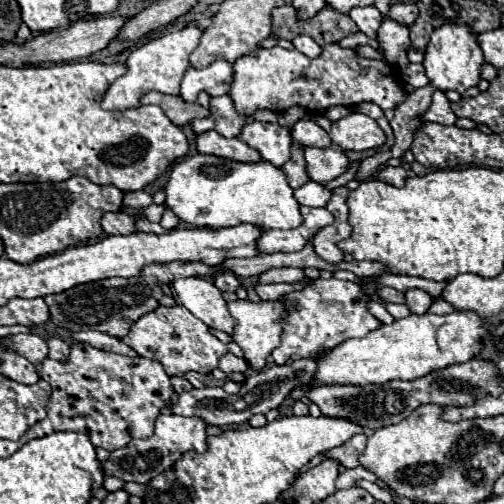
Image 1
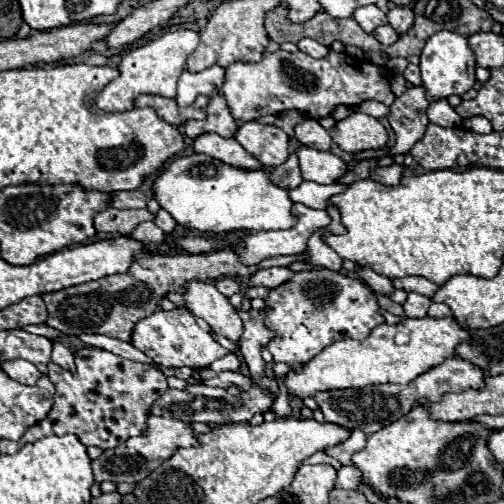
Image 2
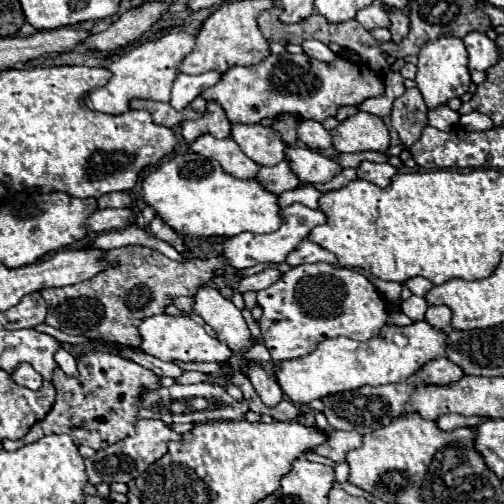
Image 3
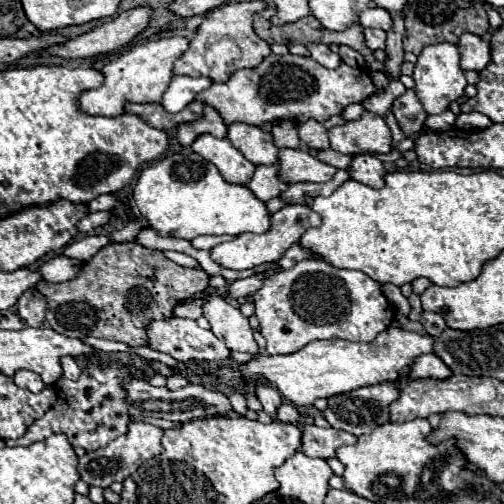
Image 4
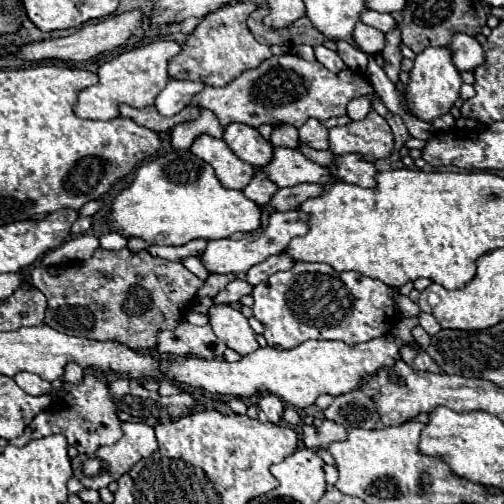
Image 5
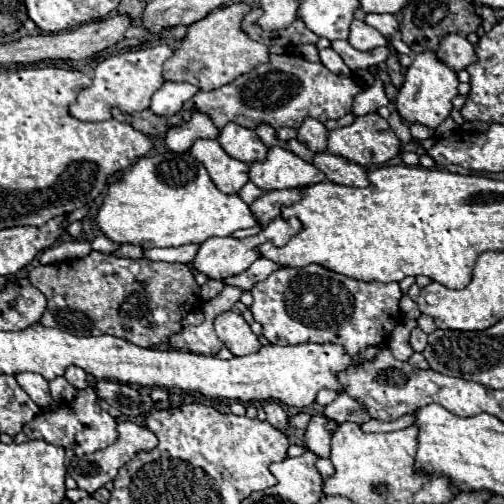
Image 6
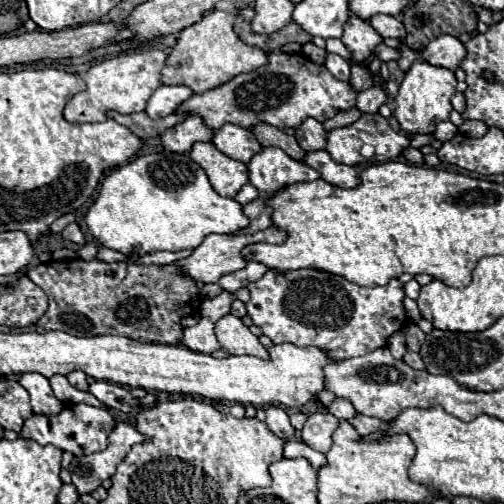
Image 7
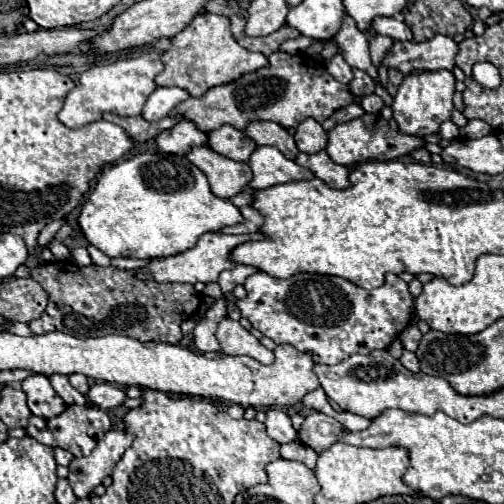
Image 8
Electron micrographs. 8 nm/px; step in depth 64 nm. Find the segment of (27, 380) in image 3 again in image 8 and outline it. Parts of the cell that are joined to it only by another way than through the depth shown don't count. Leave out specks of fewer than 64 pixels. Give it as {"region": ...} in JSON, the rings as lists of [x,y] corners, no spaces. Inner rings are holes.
{"region":[[[38,374],[30,376],[22,382],[22,390],[28,398],[28,408],[34,416],[40,418],[54,418],[66,410],[64,400],[54,392],[48,378]]]}

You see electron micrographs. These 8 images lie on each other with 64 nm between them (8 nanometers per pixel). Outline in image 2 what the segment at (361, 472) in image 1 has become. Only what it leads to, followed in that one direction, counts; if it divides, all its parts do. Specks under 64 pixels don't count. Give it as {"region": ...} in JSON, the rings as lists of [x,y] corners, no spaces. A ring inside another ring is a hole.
{"region":[[[342,466],[338,470],[338,478],[336,478],[336,486],[338,488],[350,488],[350,490],[354,490],[358,484],[360,484],[360,480],[356,480],[355,466]]]}

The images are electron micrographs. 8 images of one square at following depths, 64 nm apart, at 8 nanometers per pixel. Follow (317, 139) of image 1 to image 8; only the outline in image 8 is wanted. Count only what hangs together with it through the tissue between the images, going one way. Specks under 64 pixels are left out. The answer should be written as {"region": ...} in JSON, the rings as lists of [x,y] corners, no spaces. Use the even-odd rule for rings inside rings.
{"region":[[[308,118],[308,120],[298,124],[294,140],[296,140],[296,146],[298,146],[300,152],[314,154],[314,152],[320,152],[320,150],[326,148],[328,134],[324,132],[324,128],[316,120]]]}

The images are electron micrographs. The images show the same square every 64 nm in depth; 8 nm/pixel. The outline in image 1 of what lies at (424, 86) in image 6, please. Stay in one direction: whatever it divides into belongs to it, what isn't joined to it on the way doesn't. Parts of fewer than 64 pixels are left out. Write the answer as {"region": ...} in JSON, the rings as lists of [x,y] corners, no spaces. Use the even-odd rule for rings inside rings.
{"region":[[[444,24],[444,28],[436,28],[424,50],[424,62],[422,62],[426,78],[436,90],[440,92],[456,90],[460,94],[480,82],[482,64],[484,56],[476,44],[476,34],[470,32],[470,28],[464,28],[464,24]]]}

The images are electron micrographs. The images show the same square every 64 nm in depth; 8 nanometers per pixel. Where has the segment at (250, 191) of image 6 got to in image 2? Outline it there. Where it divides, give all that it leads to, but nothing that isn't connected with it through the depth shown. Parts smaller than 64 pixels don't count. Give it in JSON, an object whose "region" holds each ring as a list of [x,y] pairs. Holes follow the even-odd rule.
{"region":[[[294,152],[288,156],[286,162],[282,162],[276,168],[270,168],[268,172],[270,172],[270,182],[276,184],[276,186],[280,186],[280,188],[292,190],[292,188],[298,188],[302,184],[300,166],[298,166],[298,160],[296,160]]]}

